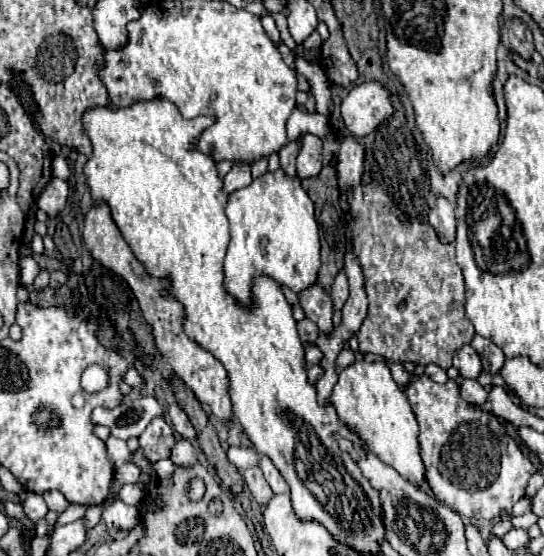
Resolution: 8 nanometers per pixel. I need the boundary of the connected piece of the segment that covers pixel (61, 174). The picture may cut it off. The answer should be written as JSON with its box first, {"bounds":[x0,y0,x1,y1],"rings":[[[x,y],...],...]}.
{"bounds":[52,156,71,180],"rings":[[[60,156],[54,157],[52,160],[52,175],[63,180],[68,180],[70,174],[71,171],[68,160]]]}

